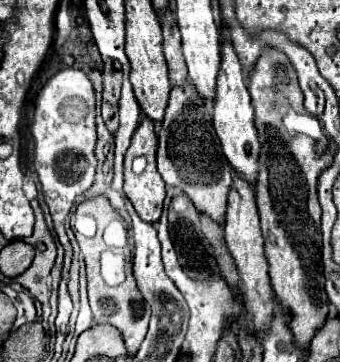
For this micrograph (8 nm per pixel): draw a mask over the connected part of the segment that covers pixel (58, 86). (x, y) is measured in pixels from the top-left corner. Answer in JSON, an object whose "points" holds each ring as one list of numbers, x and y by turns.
{"points":[[65,68,57,72,43,88,37,108,35,108,35,118,33,118,33,138,35,138,35,170,39,174,39,180,43,184,43,196,45,202,51,210,51,218,55,224,55,232,59,236,59,242,65,248,65,264,63,264,63,278,59,284,59,314,55,318,55,328,57,328,57,346,63,344,67,336,67,324,71,316,71,298,67,290,67,280,69,280,69,264,71,264,71,242,65,234,65,216,69,214,73,202,85,194,95,176,95,92,93,84,89,82,87,74,77,68]]}

